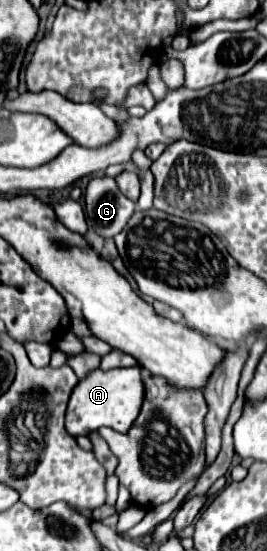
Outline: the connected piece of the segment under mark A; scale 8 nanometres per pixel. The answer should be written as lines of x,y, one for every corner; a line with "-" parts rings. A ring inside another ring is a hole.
138,367
128,369
94,369
84,379
78,381
70,403
66,411
66,429
70,435
88,435
90,431
96,431
100,427
110,427
114,431
128,431
132,421
136,419
136,413
140,411
140,401
144,399
144,385

